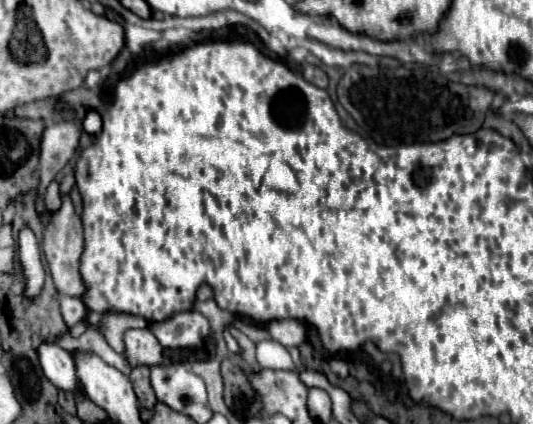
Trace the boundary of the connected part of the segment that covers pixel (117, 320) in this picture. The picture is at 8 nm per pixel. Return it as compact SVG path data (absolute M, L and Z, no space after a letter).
M109 311L107 315L103 315L103 319L99 323L99 331L103 333L107 343L117 353L123 351L123 333L125 333L125 329L145 329L145 327L147 327L147 321L143 317L117 313L117 311Z

